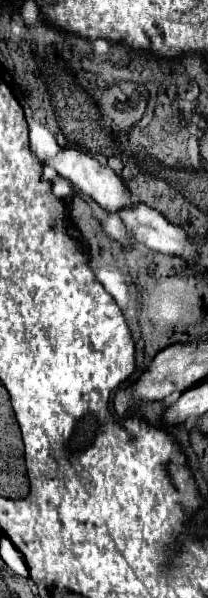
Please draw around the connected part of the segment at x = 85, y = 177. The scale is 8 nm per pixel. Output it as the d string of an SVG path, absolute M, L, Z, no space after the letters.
M61 148L61 152L49 162L49 166L53 166L63 178L67 178L73 186L77 186L83 194L91 196L99 206L105 208L105 212L109 214L117 214L119 210L123 208L131 208L137 204L137 200L133 200L129 188L123 184L121 176L117 176L111 168L107 166L101 166L95 158L87 156L85 152L81 150L75 150L75 148Z

